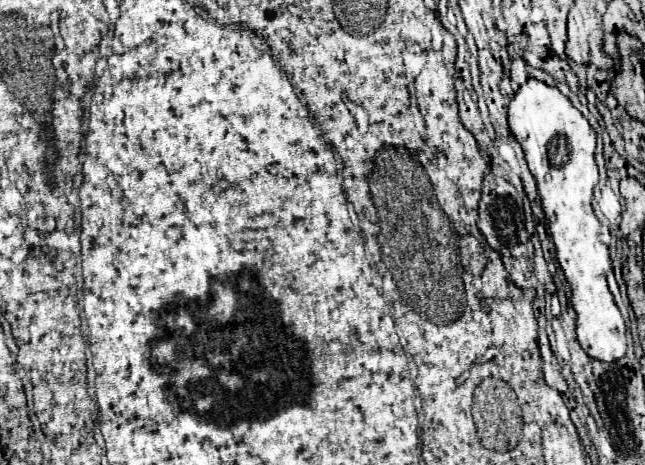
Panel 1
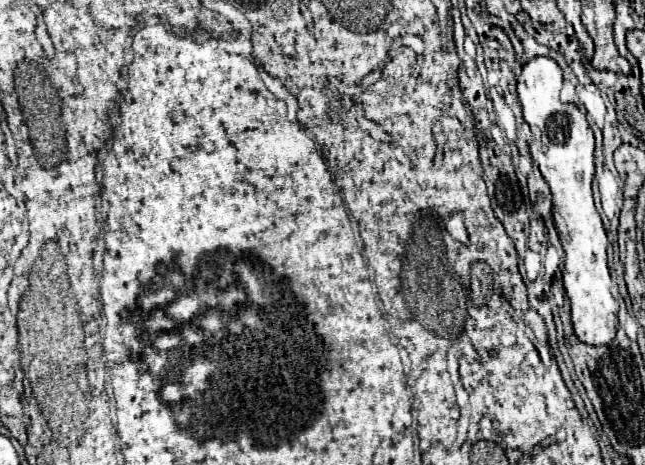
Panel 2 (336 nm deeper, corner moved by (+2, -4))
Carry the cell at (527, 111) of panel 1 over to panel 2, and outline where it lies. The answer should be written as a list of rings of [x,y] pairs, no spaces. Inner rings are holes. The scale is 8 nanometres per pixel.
[[[537,56],[523,66],[517,78],[517,94],[525,122],[541,130],[541,142],[547,146],[539,170],[553,194],[553,216],[559,240],[565,250],[563,284],[571,304],[571,320],[581,342],[591,346],[609,344],[617,330],[619,304],[611,294],[611,276],[607,268],[607,234],[595,210],[591,180],[595,174],[595,138],[585,114],[573,104],[563,104],[559,92],[563,86],[563,70],[553,58]]]

